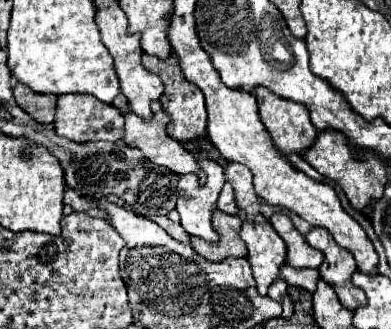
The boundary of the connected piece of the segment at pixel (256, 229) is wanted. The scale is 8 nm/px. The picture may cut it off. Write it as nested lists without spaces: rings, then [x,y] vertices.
[[[241,211],[239,217],[243,219],[241,239],[249,247],[247,259],[257,281],[257,291],[261,295],[267,295],[269,285],[281,279],[281,269],[287,265],[285,241],[275,233],[271,223],[263,215],[257,215],[249,221]]]

